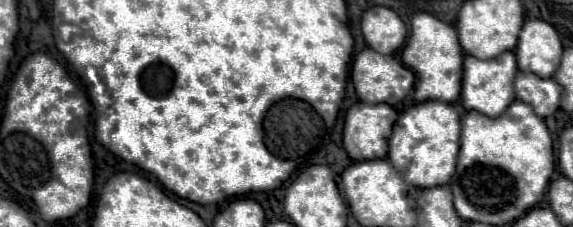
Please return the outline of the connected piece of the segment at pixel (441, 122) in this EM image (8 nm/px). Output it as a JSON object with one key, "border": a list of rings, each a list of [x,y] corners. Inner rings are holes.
{"border":[[[424,101],[406,109],[394,123],[388,141],[388,159],[402,177],[416,187],[446,185],[454,175],[460,145],[460,117],[456,109],[444,101]]]}

